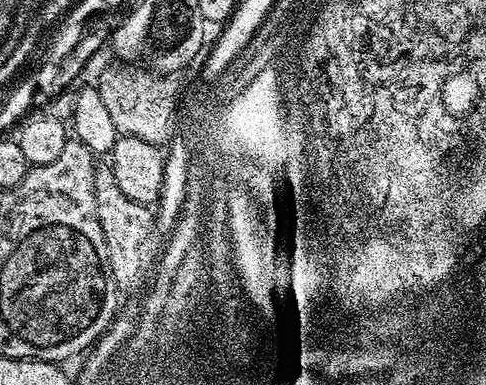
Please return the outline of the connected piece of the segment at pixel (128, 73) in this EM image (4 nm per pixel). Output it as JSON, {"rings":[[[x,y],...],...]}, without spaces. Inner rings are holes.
{"rings":[[[117,66],[109,68],[95,84],[97,92],[103,98],[103,106],[111,114],[111,122],[122,136],[143,138],[158,146],[170,143],[174,135],[174,116],[177,110],[178,97],[176,82],[165,74],[158,74],[140,66]]]}

